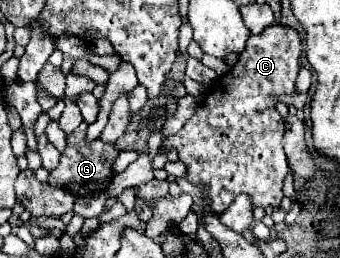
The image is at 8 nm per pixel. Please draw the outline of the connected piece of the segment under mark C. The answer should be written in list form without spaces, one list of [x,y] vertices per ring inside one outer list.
[[[275,23],[259,35],[251,35],[235,67],[209,89],[181,131],[163,141],[161,151],[175,149],[179,153],[179,159],[189,167],[189,183],[205,189],[209,211],[215,215],[225,211],[241,193],[249,195],[253,207],[279,207],[283,177],[289,167],[283,153],[285,121],[275,109],[275,101],[279,95],[295,93],[299,57],[301,39],[291,27]]]

